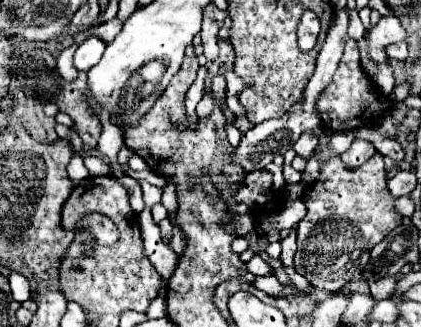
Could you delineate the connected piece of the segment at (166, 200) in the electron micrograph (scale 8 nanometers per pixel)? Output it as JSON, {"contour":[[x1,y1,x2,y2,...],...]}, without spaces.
{"contour":[[168,178,168,184,164,186,164,192,162,192,162,204,166,206,168,212,174,212,178,208,176,190,178,190,178,184,174,182,174,178]]}

